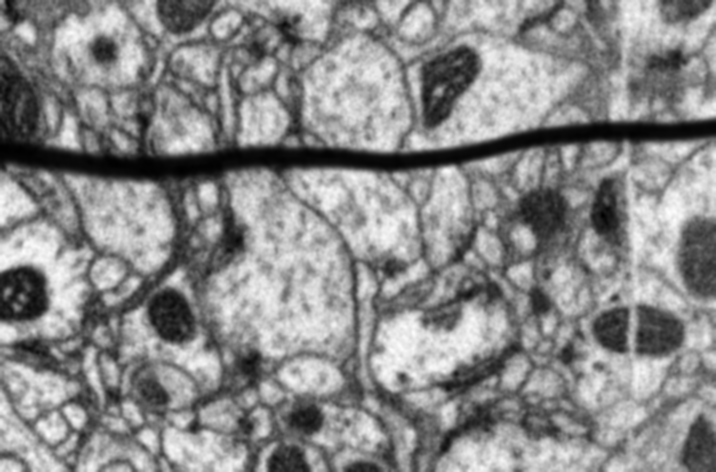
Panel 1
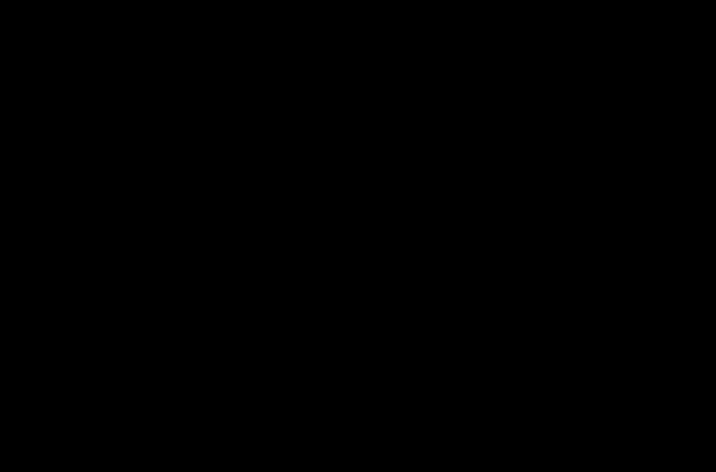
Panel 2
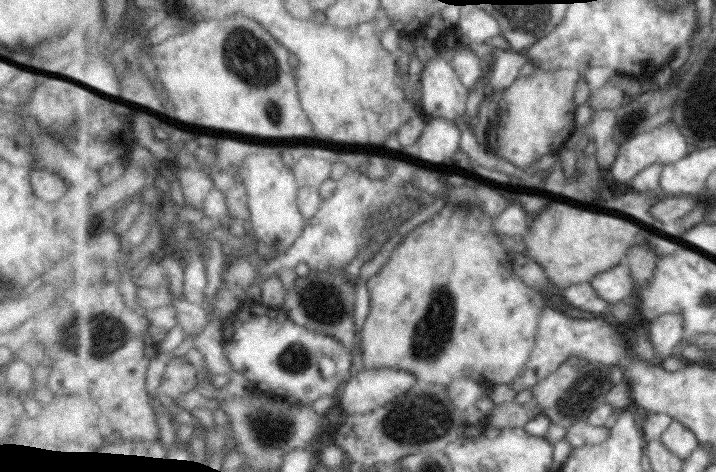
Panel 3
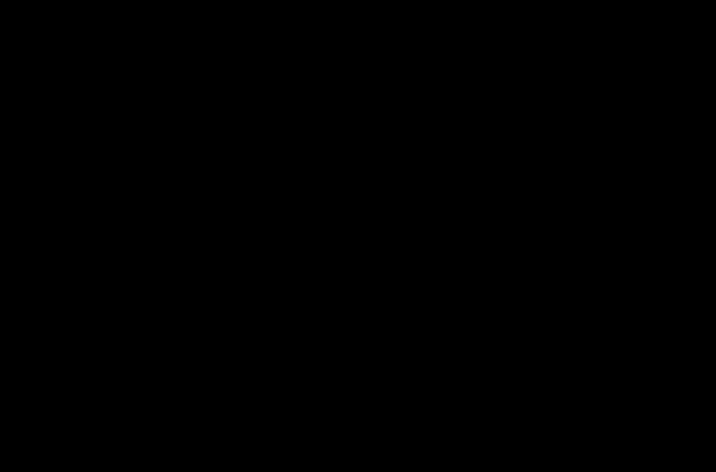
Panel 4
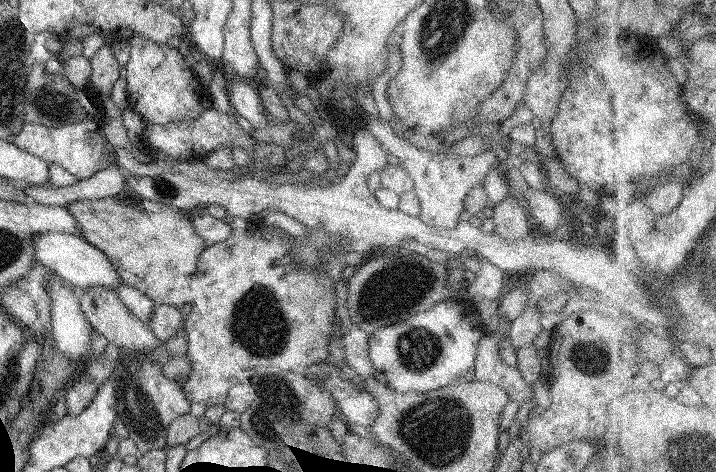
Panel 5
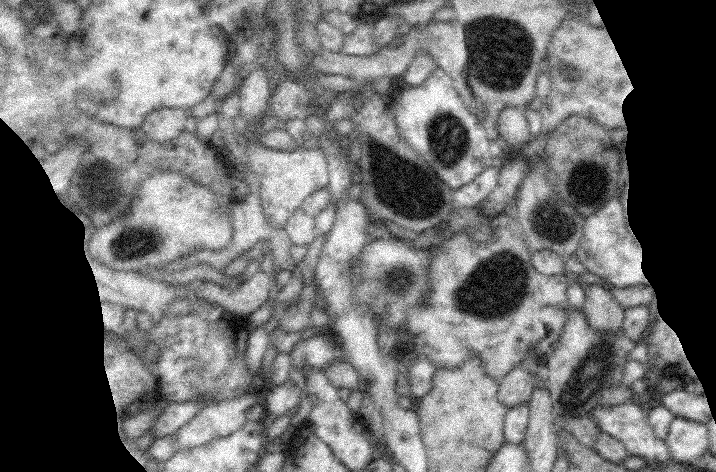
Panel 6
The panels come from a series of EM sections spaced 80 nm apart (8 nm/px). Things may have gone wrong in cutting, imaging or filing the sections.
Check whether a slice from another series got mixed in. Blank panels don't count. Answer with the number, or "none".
none

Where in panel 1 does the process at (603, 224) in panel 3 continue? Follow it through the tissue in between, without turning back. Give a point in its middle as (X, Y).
(127, 213)

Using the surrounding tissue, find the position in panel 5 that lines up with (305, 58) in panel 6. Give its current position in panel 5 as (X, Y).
(542, 266)

